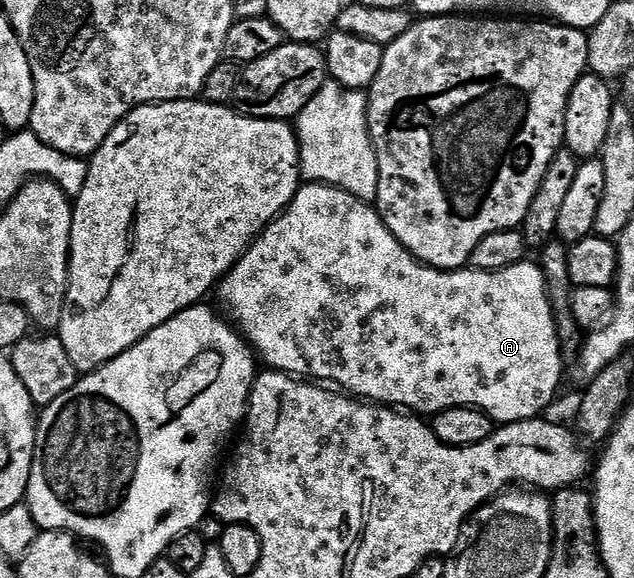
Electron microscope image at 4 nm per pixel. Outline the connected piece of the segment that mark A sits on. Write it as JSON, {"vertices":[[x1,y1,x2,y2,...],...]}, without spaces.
{"vertices":[[305,183,297,190,285,212,254,239,245,254,234,263,232,271,221,278,215,289,215,297,221,300,220,308,226,314,233,313,232,320,236,328,249,342,254,354,264,364,265,361,269,364,266,366,270,370,288,373,298,379,313,378,321,383,332,383,358,399,396,407,401,411,412,411,417,415,436,415,451,407,470,405,473,409,482,409,494,423,510,425,516,421,532,421,544,414,541,412,557,397,557,388,561,385,561,369,563,370,556,319,548,301,548,291,545,290,544,271,540,264,533,262,532,265,531,261,526,259,518,265,494,273,468,267,452,271,431,269,428,265,422,265,401,246,399,239,391,235,370,202,361,201,355,195,333,185]]}

